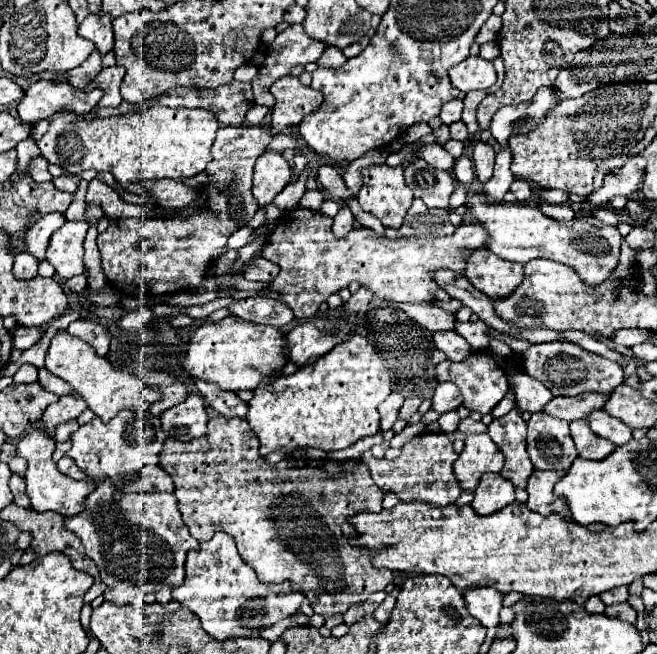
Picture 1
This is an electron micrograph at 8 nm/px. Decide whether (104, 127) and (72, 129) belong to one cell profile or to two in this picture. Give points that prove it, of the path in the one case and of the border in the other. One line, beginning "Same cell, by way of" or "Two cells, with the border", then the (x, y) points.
Same cell, by way of (93, 127)

